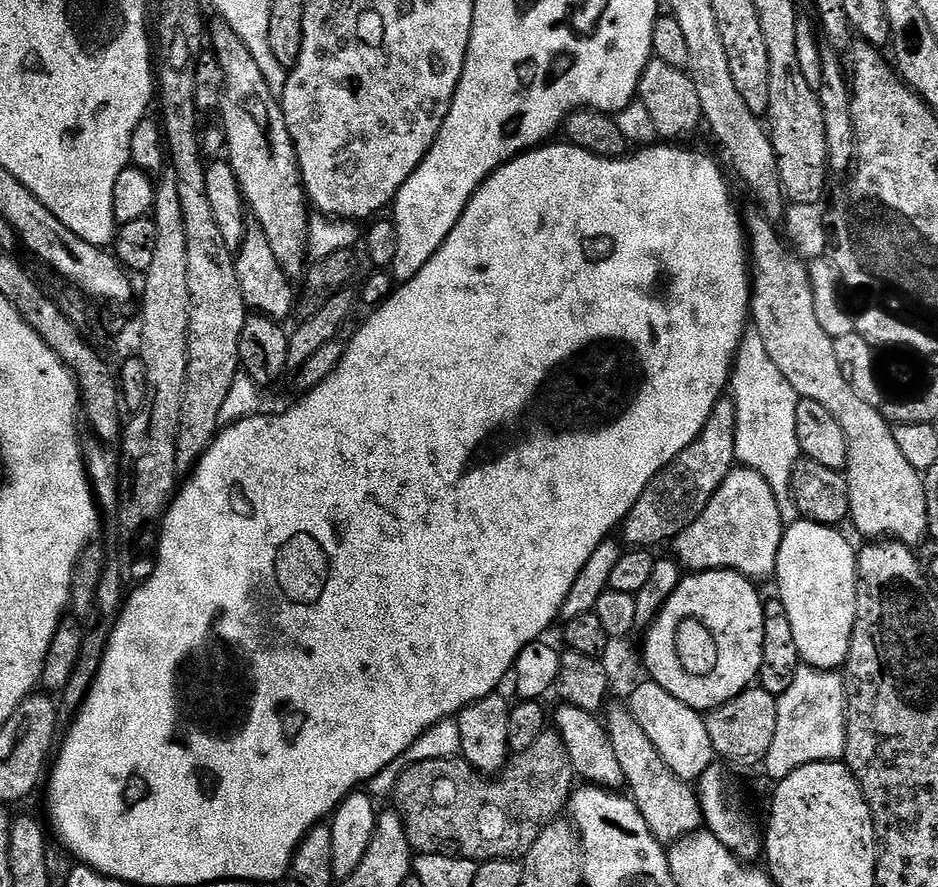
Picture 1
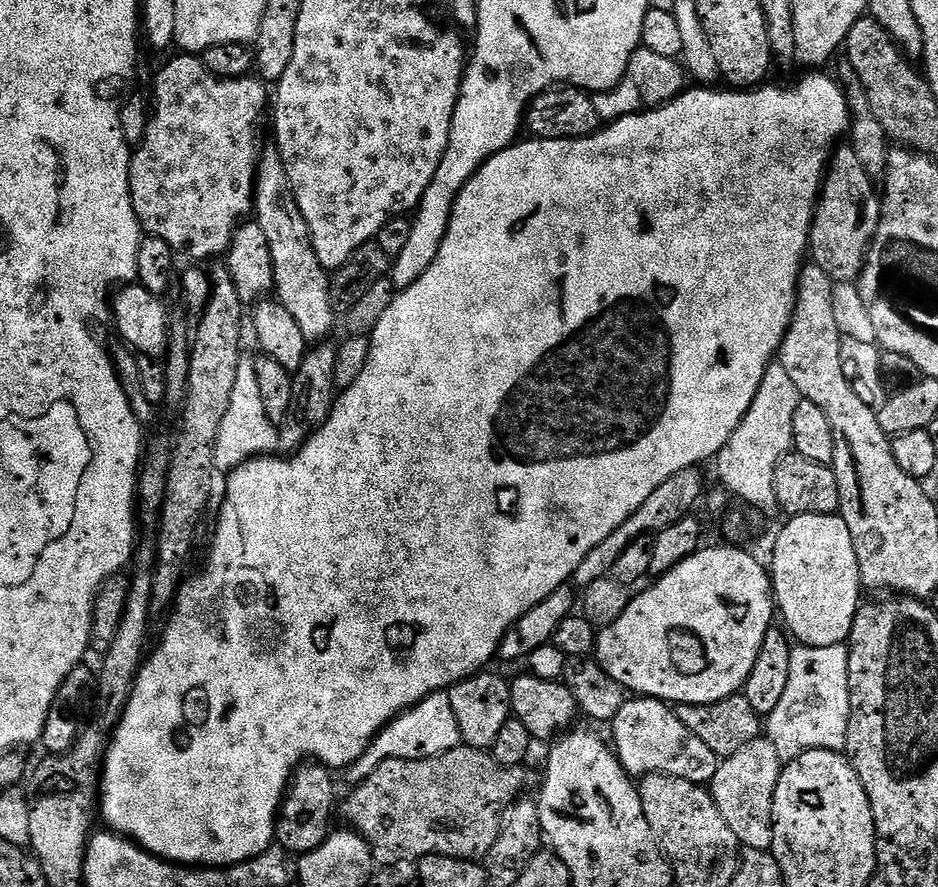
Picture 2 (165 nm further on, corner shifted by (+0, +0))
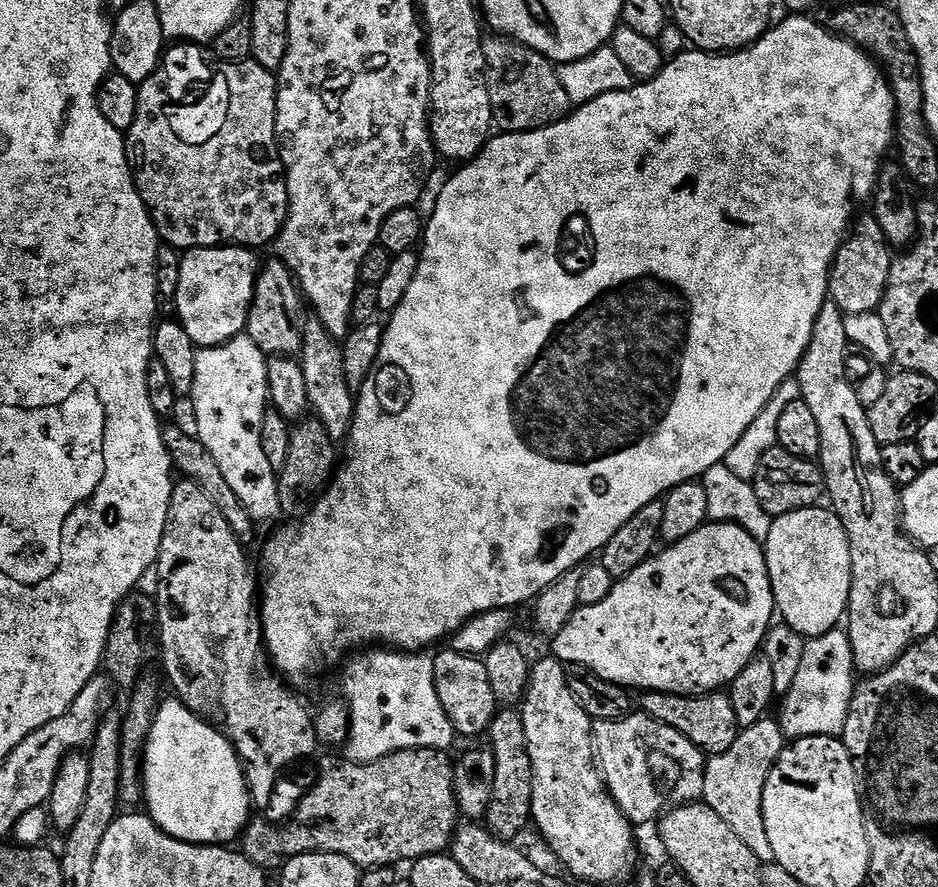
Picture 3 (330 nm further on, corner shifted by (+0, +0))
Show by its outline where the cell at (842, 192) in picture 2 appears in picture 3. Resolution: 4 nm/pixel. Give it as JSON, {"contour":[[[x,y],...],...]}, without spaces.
{"contour":[[[857,215],[849,227],[828,275],[828,300],[836,304],[845,316],[877,311],[890,282],[894,249],[888,243],[886,234],[882,234],[882,226],[878,226],[875,216],[863,215]]]}

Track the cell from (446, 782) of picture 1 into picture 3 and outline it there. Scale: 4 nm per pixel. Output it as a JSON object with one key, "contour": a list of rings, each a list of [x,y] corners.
{"contour":[[[411,748],[390,754],[372,764],[332,764],[316,780],[308,796],[300,800],[292,820],[279,828],[264,820],[253,819],[242,833],[242,851],[250,862],[265,870],[279,869],[290,856],[307,852],[329,852],[350,858],[362,870],[400,866],[403,860],[415,862],[424,856],[449,851],[450,841],[461,819],[454,794],[453,761],[439,748]]]}

